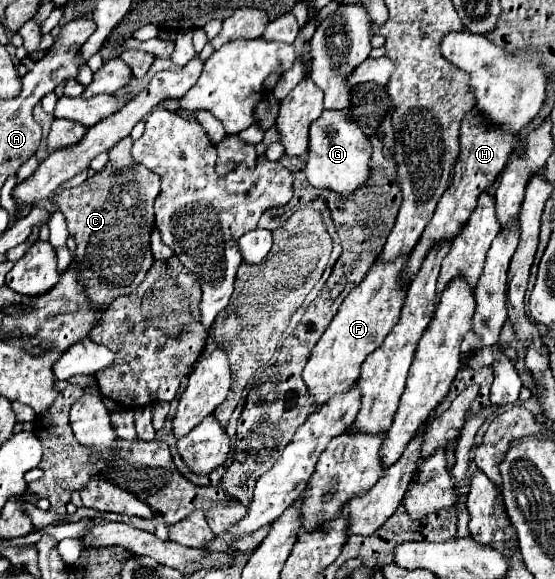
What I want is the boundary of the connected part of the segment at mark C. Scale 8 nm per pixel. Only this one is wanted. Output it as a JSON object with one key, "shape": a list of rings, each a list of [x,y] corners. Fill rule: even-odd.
{"shape":[[[125,137],[121,143],[117,143],[113,149],[109,149],[109,161],[103,171],[89,177],[85,183],[73,189],[59,191],[51,197],[51,203],[65,215],[69,235],[75,239],[75,263],[77,263],[77,277],[79,283],[91,299],[91,305],[95,307],[109,307],[117,297],[131,295],[137,291],[139,283],[145,279],[149,265],[153,265],[153,253],[149,247],[151,231],[155,227],[155,213],[153,213],[153,201],[159,195],[159,179],[155,173],[147,171],[141,163],[135,163],[131,157],[131,145],[133,139]]]}

